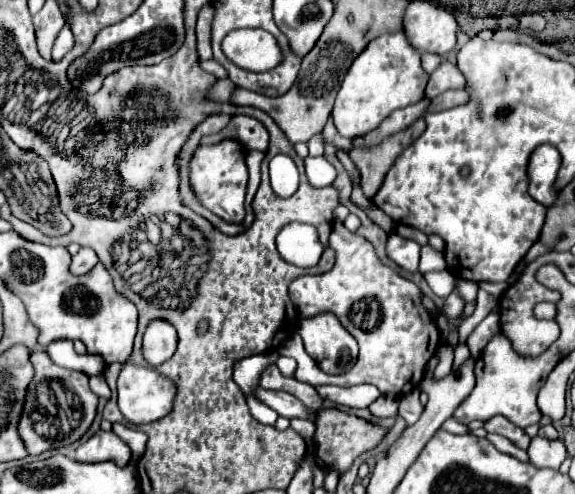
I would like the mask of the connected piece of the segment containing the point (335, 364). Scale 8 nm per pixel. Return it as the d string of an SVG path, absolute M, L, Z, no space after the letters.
M333 314L307 318L299 326L307 354L327 374L343 374L357 362L357 342Z

